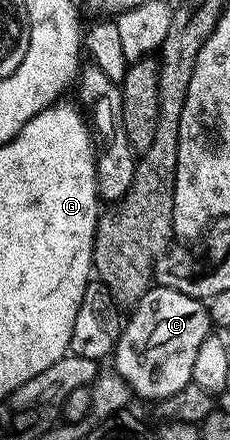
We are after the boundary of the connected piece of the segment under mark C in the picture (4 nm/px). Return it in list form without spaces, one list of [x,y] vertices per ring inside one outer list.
[[[151,287],[130,314],[125,318],[122,333],[118,336],[118,346],[112,354],[113,372],[126,380],[135,398],[147,397],[151,403],[157,403],[166,397],[176,395],[180,387],[191,384],[190,376],[192,363],[196,363],[196,351],[200,351],[200,343],[204,343],[204,339],[211,336],[209,308],[199,298],[189,297],[175,289]]]

